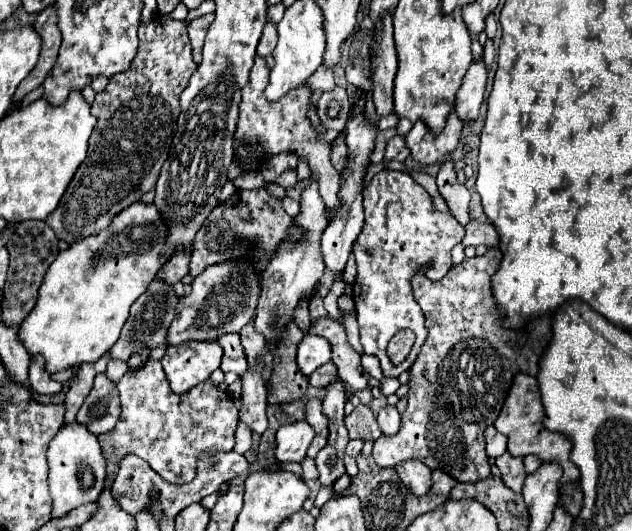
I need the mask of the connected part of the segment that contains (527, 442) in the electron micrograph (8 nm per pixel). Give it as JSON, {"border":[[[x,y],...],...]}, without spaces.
{"border":[[[518,374],[514,378],[514,384],[510,388],[510,394],[502,406],[500,416],[494,422],[494,428],[504,434],[508,438],[508,452],[512,456],[528,456],[534,454],[540,458],[542,464],[546,462],[556,462],[562,466],[564,474],[560,478],[560,486],[570,484],[570,482],[578,482],[580,480],[580,472],[578,468],[570,462],[568,454],[570,454],[570,440],[562,434],[550,432],[544,428],[542,424],[544,418],[544,406],[542,406],[542,398],[540,398],[540,388],[538,388],[538,380],[528,376],[528,374]]]}

